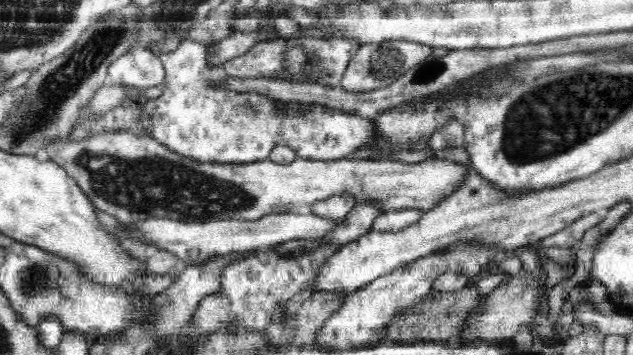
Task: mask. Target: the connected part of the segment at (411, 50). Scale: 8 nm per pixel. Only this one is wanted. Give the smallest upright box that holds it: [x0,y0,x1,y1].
[340,40,432,92]

